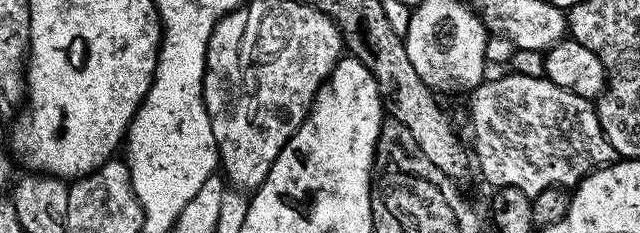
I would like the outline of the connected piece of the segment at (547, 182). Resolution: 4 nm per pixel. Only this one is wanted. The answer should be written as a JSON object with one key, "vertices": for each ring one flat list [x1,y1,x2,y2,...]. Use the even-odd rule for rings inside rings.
{"vertices":[[506,75,499,76,496,80,484,79,469,96,475,134,473,156,477,161,477,168,483,171,484,178,491,186,517,186,517,190,525,190,529,197,541,194,541,190,546,188,571,190,595,169,615,163,617,153,609,138,605,138,605,130,601,130,599,115,595,113,592,101,569,90,561,90,561,86,544,77]]}

